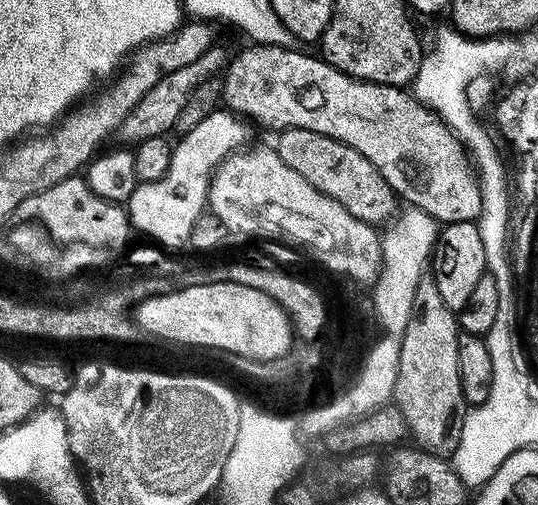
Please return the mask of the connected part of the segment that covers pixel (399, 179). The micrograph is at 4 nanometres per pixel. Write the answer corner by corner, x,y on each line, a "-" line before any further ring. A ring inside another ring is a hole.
258,44
248,45
248,50
243,50
239,55
230,59
229,65
226,67
225,73
221,78
221,102
231,113
239,115
240,118
248,123
254,124
256,127
264,126
267,130
278,132
280,130
288,130
289,128
305,128
309,132
317,132
321,136
329,136
333,140
341,140
341,144
349,144
353,148
357,148
357,152
361,152
361,156
365,156
365,160
369,160
369,164
373,164
373,168
377,168
377,172
381,172
381,176
385,180
385,184
389,184
389,188
400,199
405,200
404,203
408,207
415,207
421,213
427,213
435,218
439,224
448,222
475,222
479,214
482,212
482,200
479,195
479,183
476,175
471,175
471,166
467,163
468,151
459,144
458,140
452,134
438,114
428,109
415,98
415,95
406,89
398,86
382,86
376,82
363,82
360,78
350,78
345,72
341,72
337,68
333,68
329,63
323,61
322,57
311,54
302,54
301,51
295,50
299,48
290,48
288,46
260,46

